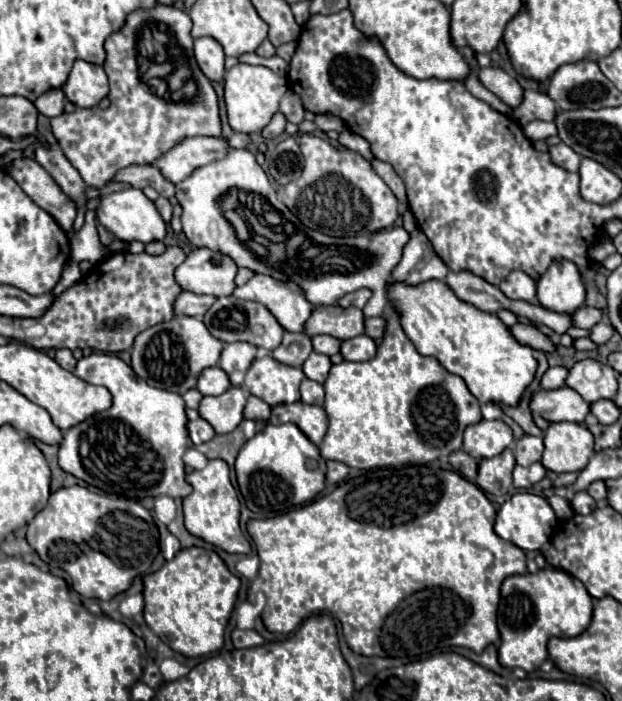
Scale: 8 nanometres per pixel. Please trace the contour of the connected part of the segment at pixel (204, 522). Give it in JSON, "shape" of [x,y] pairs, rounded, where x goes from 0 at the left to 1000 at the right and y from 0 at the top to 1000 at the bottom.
{"shape":[[[338,656],[328,670],[299,679],[309,705],[296,710],[296,748],[299,756],[370,790],[402,790],[402,773],[386,756],[386,716],[370,688],[370,670],[360,656]]]}

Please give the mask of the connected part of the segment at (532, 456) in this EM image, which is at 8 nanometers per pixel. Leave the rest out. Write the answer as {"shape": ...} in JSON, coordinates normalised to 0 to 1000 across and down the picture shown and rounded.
{"shape":[[[842,622],[830,631],[830,659],[836,665],[852,665],[868,656],[875,645],[875,625],[871,622]]]}

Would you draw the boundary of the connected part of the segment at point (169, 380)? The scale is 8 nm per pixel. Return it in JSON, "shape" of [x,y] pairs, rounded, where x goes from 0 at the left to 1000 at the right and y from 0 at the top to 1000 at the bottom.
{"shape":[[[280,451],[270,459],[251,462],[225,474],[212,491],[212,528],[238,551],[296,562],[315,553],[315,542],[328,525],[341,525],[354,516],[354,502],[360,491],[347,485],[328,459],[312,451]]]}

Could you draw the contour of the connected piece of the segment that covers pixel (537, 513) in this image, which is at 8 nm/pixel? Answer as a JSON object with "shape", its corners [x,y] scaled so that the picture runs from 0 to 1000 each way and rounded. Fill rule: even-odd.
{"shape":[[[833,702],[814,719],[807,719],[807,725],[801,728],[794,756],[807,770],[820,770],[833,782],[849,787],[849,785],[868,785],[884,770],[894,748],[897,748],[894,733],[878,710],[852,705],[852,702]]]}

